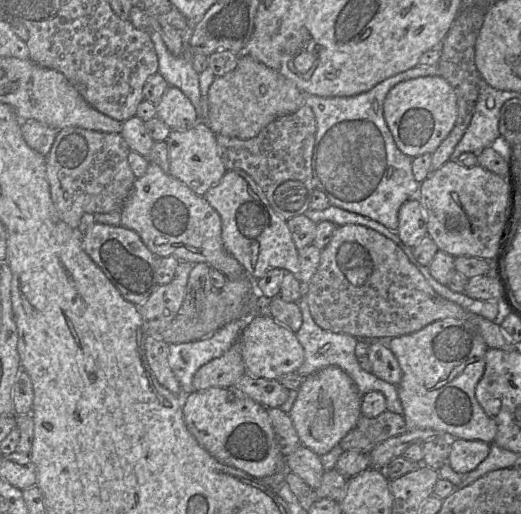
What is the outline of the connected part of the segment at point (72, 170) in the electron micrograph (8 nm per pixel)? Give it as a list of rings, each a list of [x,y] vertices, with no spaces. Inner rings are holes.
[[[78,127],[58,131],[46,156],[46,176],[53,204],[67,225],[77,228],[86,213],[120,212],[136,179],[128,163],[130,151],[120,133]]]

